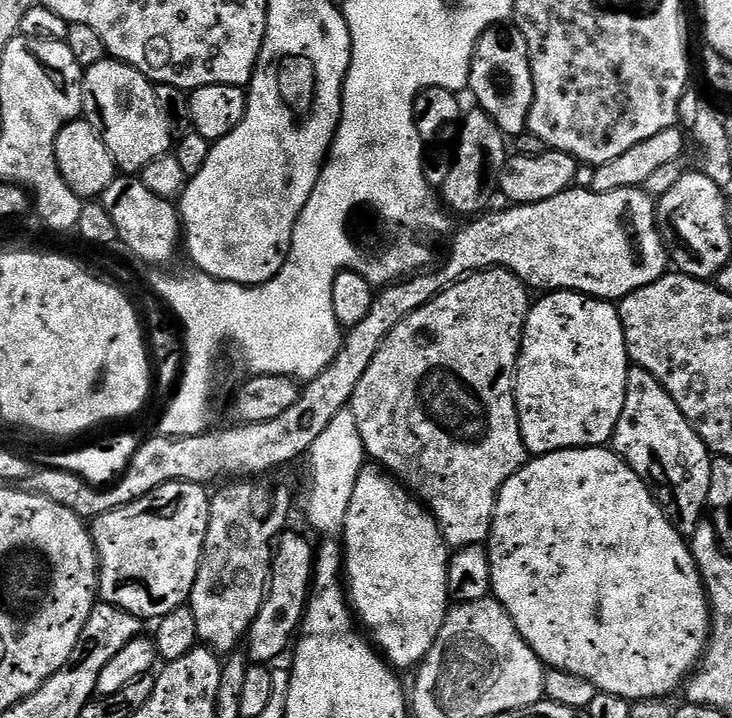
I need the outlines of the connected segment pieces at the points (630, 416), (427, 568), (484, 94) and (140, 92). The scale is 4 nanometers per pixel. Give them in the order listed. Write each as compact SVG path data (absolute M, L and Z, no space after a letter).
M629 367L626 402L610 444L616 455L655 489L656 501L679 532L691 534L702 523L708 508L713 453L708 451L658 378L644 368Z
M366 466L354 482L350 510L342 533L346 591L351 607L373 644L397 670L423 664L444 625L450 607L448 561L450 549L432 513L395 476L379 466Z
M493 26L483 32L472 55L468 88L478 107L486 114L490 114L490 118L494 118L494 122L502 129L505 137L513 138L512 136L525 135L528 132L528 115L534 102L534 82L530 74L530 54L526 50L526 38L522 38L522 34L515 26L508 28Z
M106 58L87 68L83 115L106 142L106 150L110 150L121 173L140 174L144 167L173 151L174 132L158 106L153 81L121 60Z

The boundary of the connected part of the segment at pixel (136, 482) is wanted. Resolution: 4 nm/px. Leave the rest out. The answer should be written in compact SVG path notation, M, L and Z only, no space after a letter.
M571 187L567 192L558 194L554 198L546 198L546 202L534 202L533 204L517 204L515 206L505 207L505 212L489 211L487 214L481 214L475 218L469 219L465 228L457 227L454 235L451 237L450 243L447 245L448 257L444 260L444 265L441 268L433 267L431 270L421 271L419 274L409 275L407 278L395 281L391 284L385 284L373 295L372 305L366 314L366 318L362 318L362 322L358 322L355 326L347 329L343 333L340 349L334 358L334 362L330 362L330 366L326 366L326 370L322 370L322 374L318 374L312 380L307 381L303 385L300 396L294 402L294 406L290 406L290 410L286 410L286 414L278 414L278 418L274 418L270 422L258 422L257 424L246 424L243 426L235 426L236 428L220 428L217 432L213 430L205 430L196 436L161 436L159 434L153 435L153 440L145 439L141 443L140 449L134 454L132 461L128 463L128 469L118 477L118 479L107 486L93 486L87 484L78 474L68 472L64 468L49 466L41 470L33 471L31 476L26 477L22 481L23 487L30 492L36 492L40 496L50 498L54 502L58 502L58 506L62 506L66 510L74 510L74 514L78 514L85 520L91 521L93 518L101 516L102 514L110 514L110 510L118 510L122 506L130 506L130 502L138 502L138 498L142 498L146 494L150 494L158 486L169 484L170 482L186 482L187 484L202 484L205 486L211 485L211 480L220 480L223 476L232 476L228 478L260 478L263 472L268 472L271 468L280 468L283 464L288 464L291 460L307 457L309 450L314 446L314 441L322 435L322 430L326 430L326 426L330 426L330 422L334 418L334 414L345 411L351 405L352 395L354 390L358 390L358 382L362 382L362 374L366 374L367 368L370 367L370 362L374 362L374 354L378 354L378 350L382 346L382 342L390 334L390 330L394 330L394 326L398 326L398 322L402 322L410 314L414 314L414 310L418 310L422 306L426 306L426 302L443 292L445 288L449 288L452 284L457 284L465 276L474 273L482 272L486 268L506 268L509 272L519 278L529 289L544 288L540 290L547 290L548 292L580 292L583 296L593 296L596 300L606 300L609 302L619 302L625 300L630 294L634 294L634 290L638 290L642 286L650 286L650 282L658 282L658 278L662 278L670 268L670 253L667 244L664 243L664 237L660 235L660 226L658 223L658 204L653 197L649 196L643 187L639 188L623 188L622 190L610 190L609 192L593 192L591 188L578 188Z

